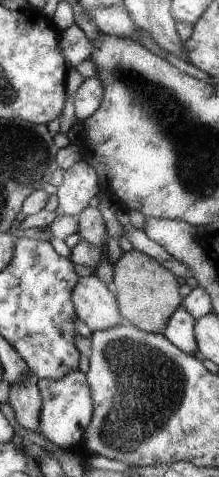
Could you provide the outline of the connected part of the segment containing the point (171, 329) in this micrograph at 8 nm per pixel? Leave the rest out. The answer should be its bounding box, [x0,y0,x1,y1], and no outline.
[162,306,198,356]

